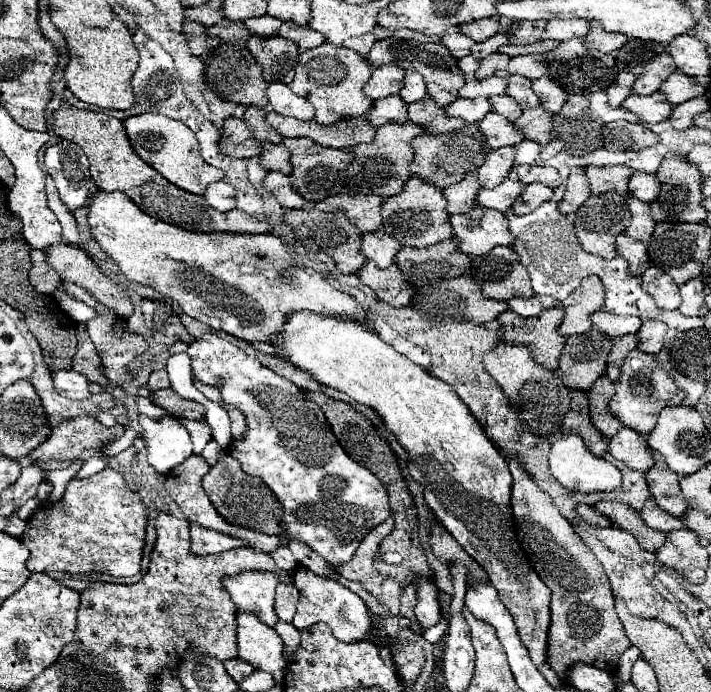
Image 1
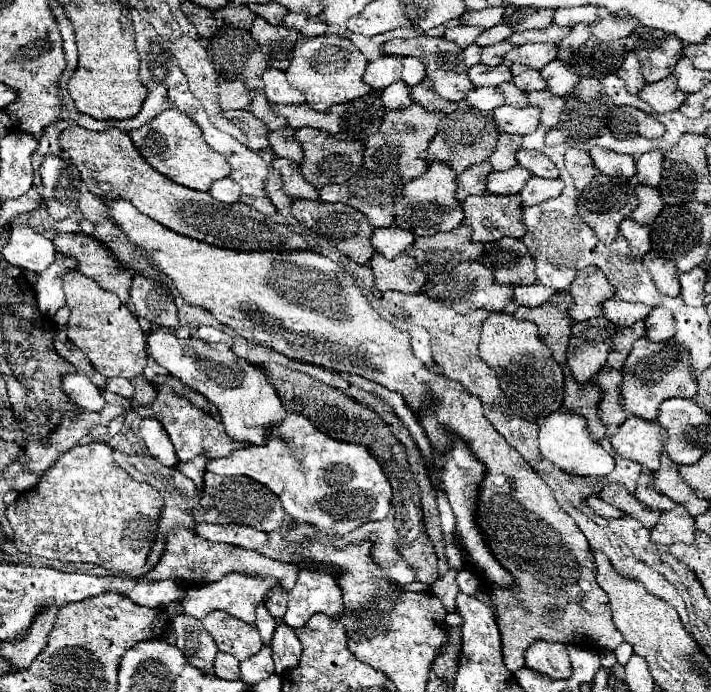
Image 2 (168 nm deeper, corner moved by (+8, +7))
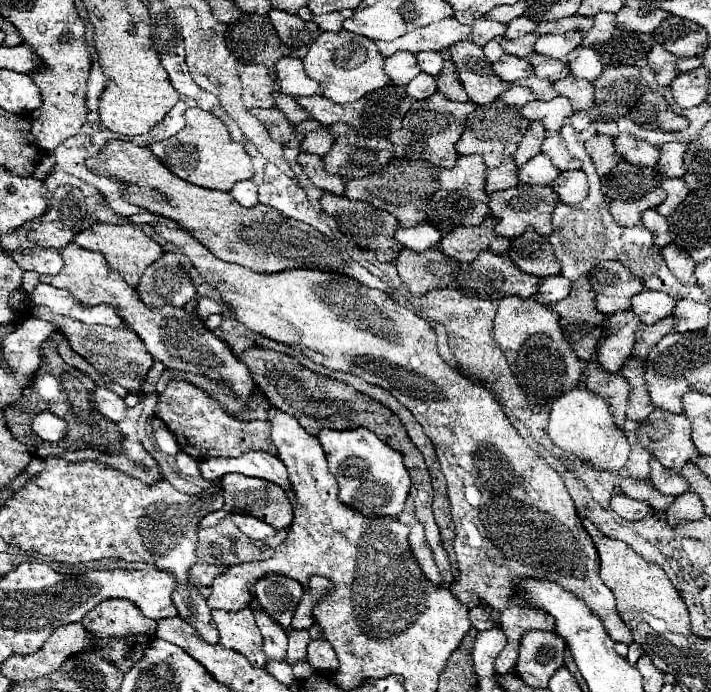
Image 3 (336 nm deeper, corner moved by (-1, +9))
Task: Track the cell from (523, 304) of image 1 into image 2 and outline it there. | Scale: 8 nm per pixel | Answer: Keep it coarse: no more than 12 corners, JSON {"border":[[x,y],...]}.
{"border":[[531,284],[515,288],[515,302],[541,306],[555,294],[553,288]]}

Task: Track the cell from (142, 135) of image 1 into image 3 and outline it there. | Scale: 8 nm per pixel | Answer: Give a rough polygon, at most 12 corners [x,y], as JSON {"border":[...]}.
{"border":[[186,110],[178,134],[148,146],[172,174],[228,192],[252,178],[220,118]]}

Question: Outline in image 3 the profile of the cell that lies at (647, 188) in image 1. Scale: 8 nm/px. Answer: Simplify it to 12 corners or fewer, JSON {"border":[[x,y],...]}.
{"border":[[670,142],[660,148],[658,174],[684,176],[686,144]]}

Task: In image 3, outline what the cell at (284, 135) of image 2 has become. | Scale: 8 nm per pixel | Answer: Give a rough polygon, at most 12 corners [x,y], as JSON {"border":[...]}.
{"border":[[304,120],[294,128],[304,152],[324,156],[334,136],[320,122]]}

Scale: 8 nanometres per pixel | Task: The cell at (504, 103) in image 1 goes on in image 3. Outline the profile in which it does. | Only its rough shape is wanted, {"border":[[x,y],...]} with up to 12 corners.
{"border":[[528,76],[518,82],[530,88],[538,100],[552,100],[558,92],[550,80]]}

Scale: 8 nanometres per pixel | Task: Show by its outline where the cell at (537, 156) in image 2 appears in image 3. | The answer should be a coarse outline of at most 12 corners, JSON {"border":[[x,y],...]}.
{"border":[[558,136],[542,142],[546,154],[558,170],[578,170],[580,162],[572,158]]}

